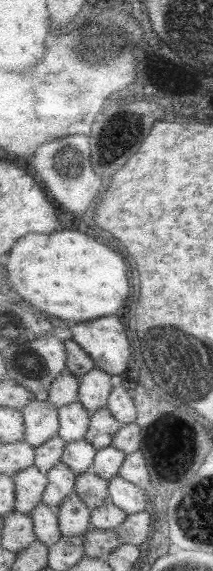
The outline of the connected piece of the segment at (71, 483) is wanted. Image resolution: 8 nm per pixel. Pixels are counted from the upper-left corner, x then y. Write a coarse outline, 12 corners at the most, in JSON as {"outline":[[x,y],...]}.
{"outline":[[59,463],[48,473],[43,502],[59,510],[76,492],[76,473]]}

